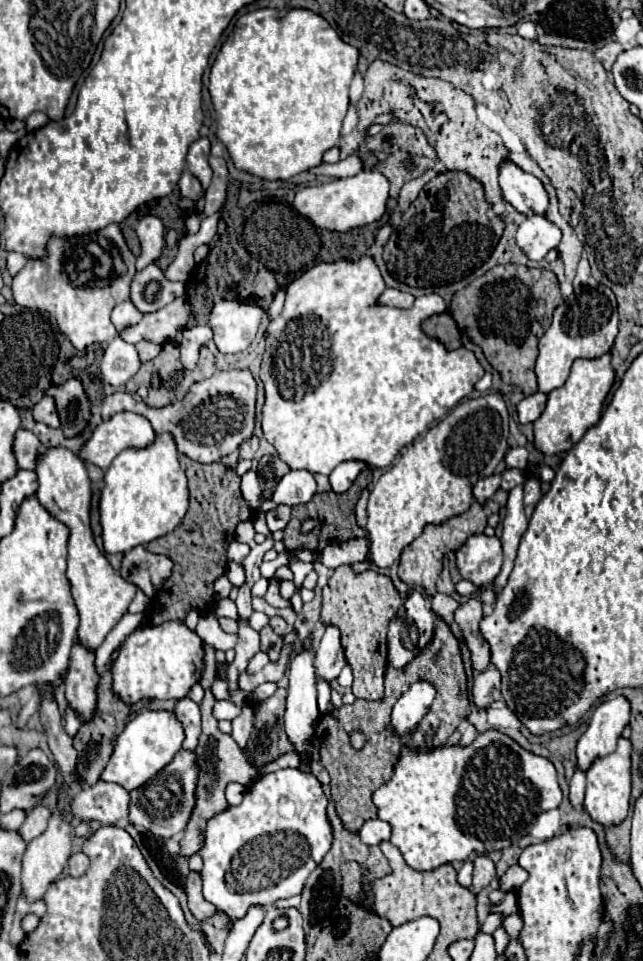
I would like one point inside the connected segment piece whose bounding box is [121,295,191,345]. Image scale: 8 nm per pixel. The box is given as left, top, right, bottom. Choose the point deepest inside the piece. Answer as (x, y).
(162, 326)

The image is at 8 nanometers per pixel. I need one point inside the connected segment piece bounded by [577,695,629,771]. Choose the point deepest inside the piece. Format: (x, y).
(610, 718)

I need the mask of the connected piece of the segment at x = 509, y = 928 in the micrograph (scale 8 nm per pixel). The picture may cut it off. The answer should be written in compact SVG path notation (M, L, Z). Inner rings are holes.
M509 915L509 917L505 917L505 921L503 921L503 929L507 931L507 935L509 935L511 939L515 939L515 937L521 933L521 927L523 927L523 923L521 923L521 917L519 917L519 915Z

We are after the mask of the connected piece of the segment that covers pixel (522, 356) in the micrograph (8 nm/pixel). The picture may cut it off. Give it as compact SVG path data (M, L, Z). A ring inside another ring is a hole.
M507 263L489 269L465 289L457 291L451 299L451 315L459 321L459 327L463 327L461 331L483 349L487 361L505 383L517 385L525 393L535 393L537 377L533 367L537 359L537 343L549 329L555 307L561 303L563 295L559 291L559 281L551 271Z

